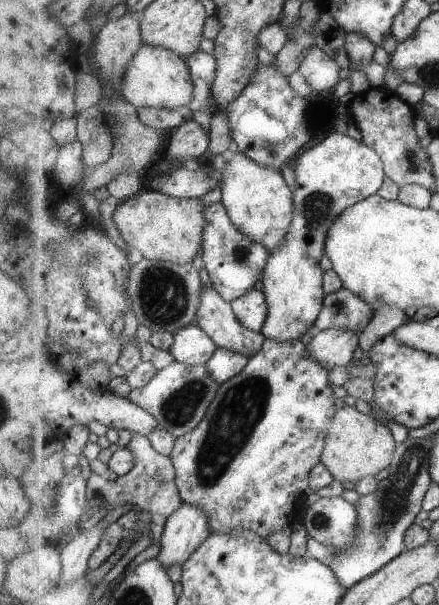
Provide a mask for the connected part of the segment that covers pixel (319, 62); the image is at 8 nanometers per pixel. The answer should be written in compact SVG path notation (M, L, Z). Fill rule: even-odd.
M314 46L307 50L299 70L314 92L330 90L340 80L340 65L325 50Z

